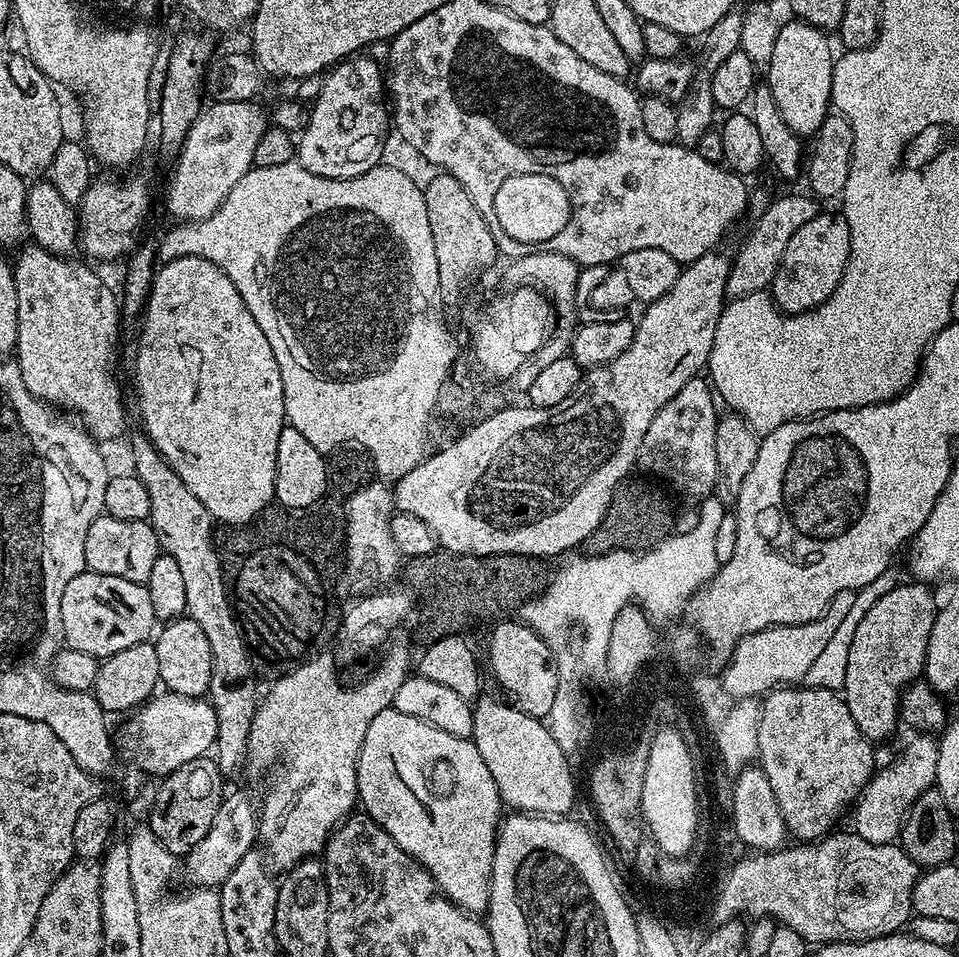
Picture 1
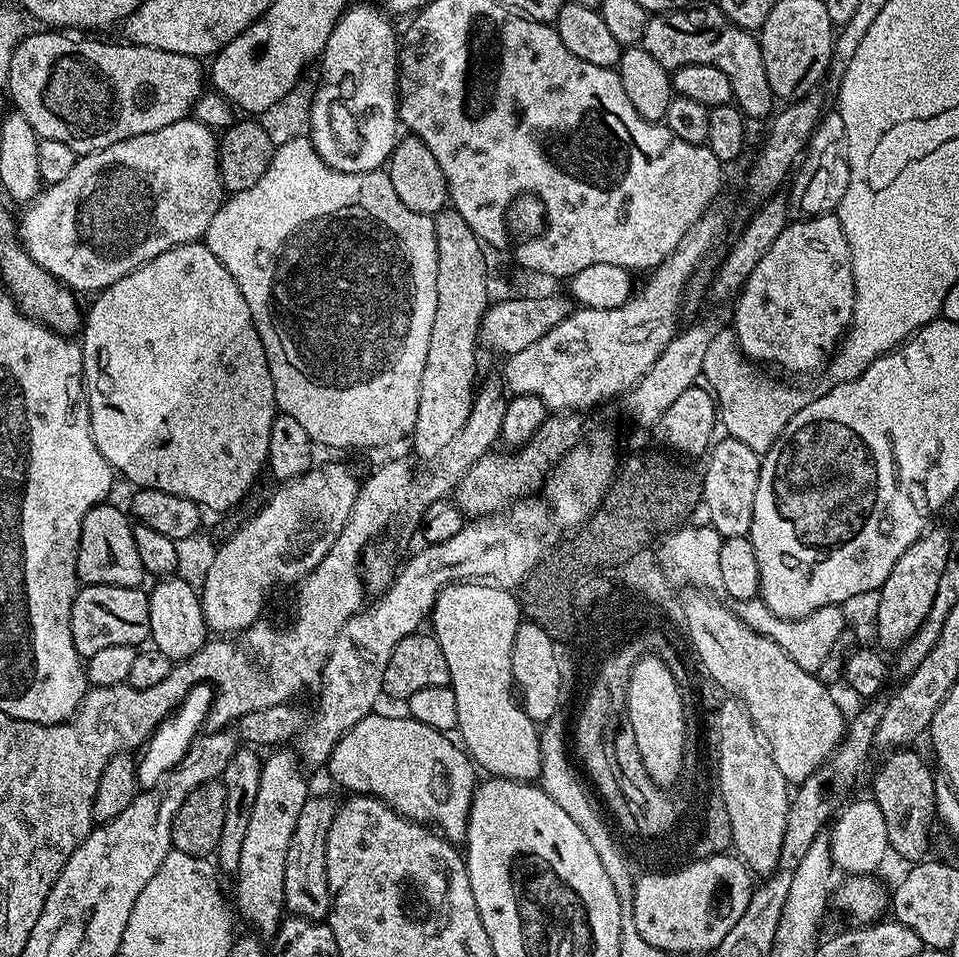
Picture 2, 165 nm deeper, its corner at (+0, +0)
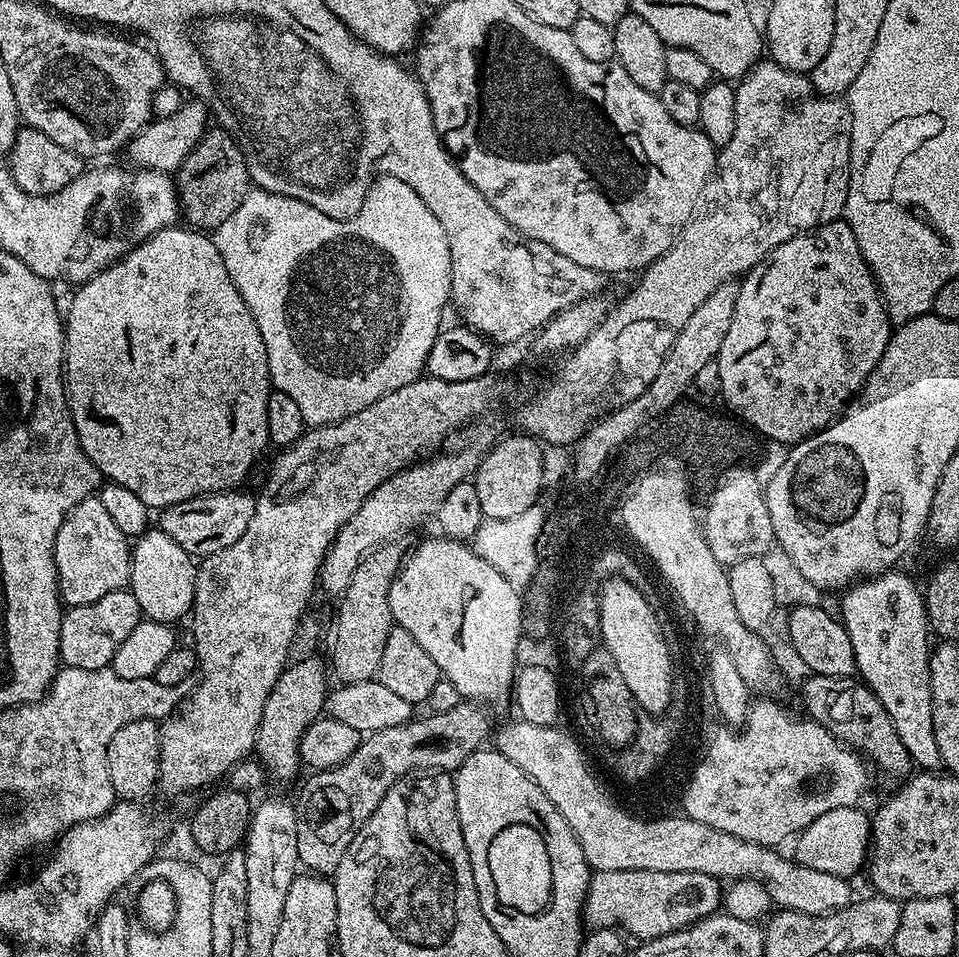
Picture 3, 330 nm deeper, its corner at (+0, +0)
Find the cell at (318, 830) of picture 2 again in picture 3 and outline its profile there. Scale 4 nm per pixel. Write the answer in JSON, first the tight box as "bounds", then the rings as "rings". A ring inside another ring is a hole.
{"bounds":[295,702,490,877],"rings":[[[461,702],[458,706],[454,706],[454,710],[449,712],[433,712],[431,714],[417,715],[415,718],[408,720],[402,726],[390,726],[386,730],[378,730],[377,732],[369,732],[361,739],[359,746],[354,750],[354,754],[350,754],[348,760],[344,760],[337,768],[325,768],[312,774],[312,777],[304,784],[304,789],[300,792],[300,801],[295,801],[296,809],[296,825],[298,826],[298,858],[300,859],[299,867],[307,870],[309,873],[331,877],[338,870],[338,862],[342,862],[346,850],[350,846],[350,842],[356,836],[358,829],[370,818],[370,814],[374,814],[374,810],[378,810],[378,802],[382,802],[382,798],[386,798],[386,790],[390,790],[390,786],[394,786],[399,780],[403,780],[405,776],[411,776],[413,773],[423,774],[425,772],[447,772],[455,773],[457,768],[462,766],[462,762],[466,762],[466,758],[470,758],[475,752],[481,751],[484,739],[489,739],[490,728],[488,732],[488,716],[483,707],[475,702]]]}

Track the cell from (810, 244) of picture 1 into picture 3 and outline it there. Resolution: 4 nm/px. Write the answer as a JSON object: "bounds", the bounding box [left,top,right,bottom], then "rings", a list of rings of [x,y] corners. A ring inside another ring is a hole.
{"bounds":[715,219,894,446],"rings":[[[844,219],[831,220],[829,224],[821,224],[819,228],[807,233],[790,238],[782,242],[773,252],[769,252],[762,262],[758,262],[739,281],[737,290],[737,305],[734,306],[734,318],[731,319],[730,330],[723,339],[720,352],[715,358],[720,379],[719,395],[724,395],[724,400],[737,412],[745,425],[749,424],[756,432],[765,436],[765,441],[773,444],[791,446],[798,441],[825,428],[839,417],[846,405],[859,393],[868,380],[868,375],[878,366],[886,346],[890,342],[894,325],[889,320],[884,300],[877,288],[877,282],[867,262],[862,258],[862,250],[858,250],[858,242],[854,238],[854,230]]]}

